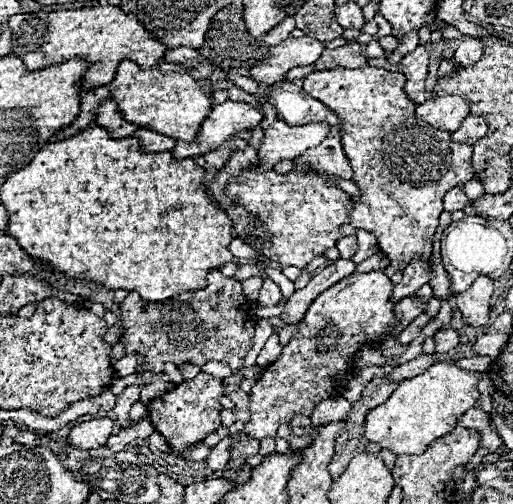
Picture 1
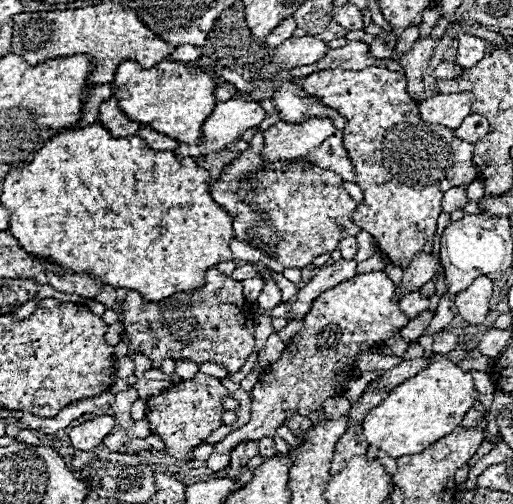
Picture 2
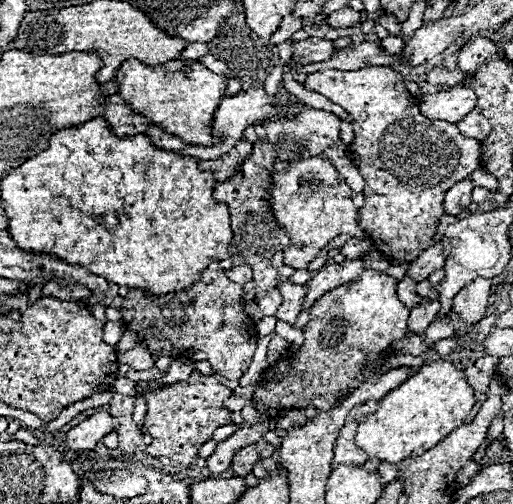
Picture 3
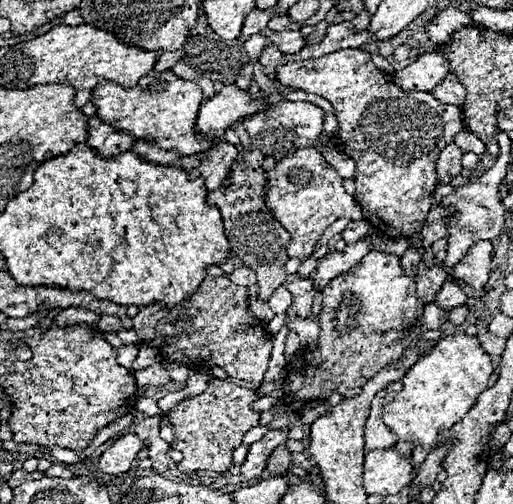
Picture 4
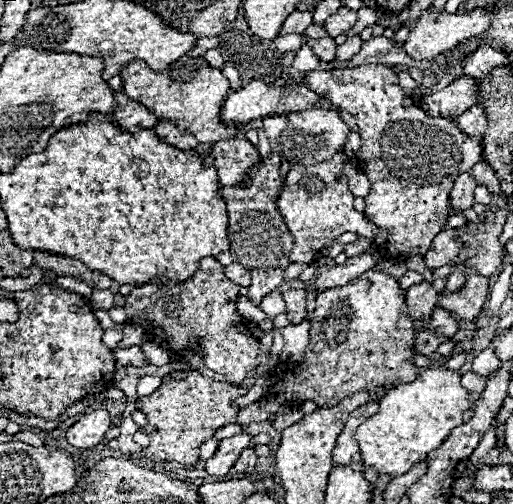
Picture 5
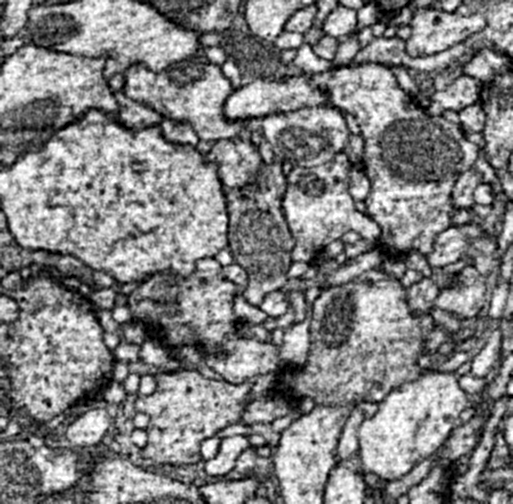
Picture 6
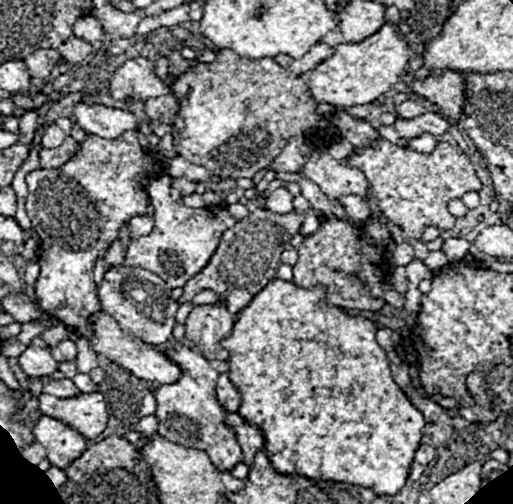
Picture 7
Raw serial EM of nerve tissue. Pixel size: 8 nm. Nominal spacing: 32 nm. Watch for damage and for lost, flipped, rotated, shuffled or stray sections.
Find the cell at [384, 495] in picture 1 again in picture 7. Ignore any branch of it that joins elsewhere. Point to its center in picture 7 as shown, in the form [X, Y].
[359, 19]

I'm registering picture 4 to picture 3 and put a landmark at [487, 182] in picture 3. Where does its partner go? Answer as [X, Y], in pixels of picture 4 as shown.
[473, 146]

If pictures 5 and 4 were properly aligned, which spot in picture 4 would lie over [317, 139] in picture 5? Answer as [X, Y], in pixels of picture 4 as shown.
[298, 131]

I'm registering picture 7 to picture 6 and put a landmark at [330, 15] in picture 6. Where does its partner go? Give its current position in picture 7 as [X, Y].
[40, 373]

